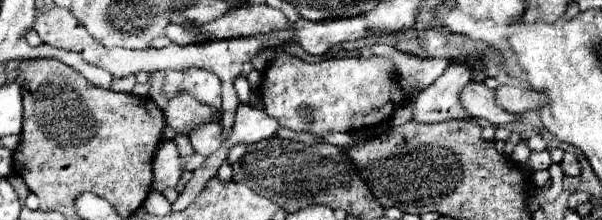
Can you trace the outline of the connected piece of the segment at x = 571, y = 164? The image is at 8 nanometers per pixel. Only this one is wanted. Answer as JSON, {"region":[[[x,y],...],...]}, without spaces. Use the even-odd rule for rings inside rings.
{"region":[[[565,153],[565,157],[563,157],[563,161],[561,161],[561,167],[563,167],[563,171],[565,171],[565,175],[579,175],[581,173],[581,167],[579,167],[579,161],[577,161],[577,157],[573,155],[573,153]]]}

